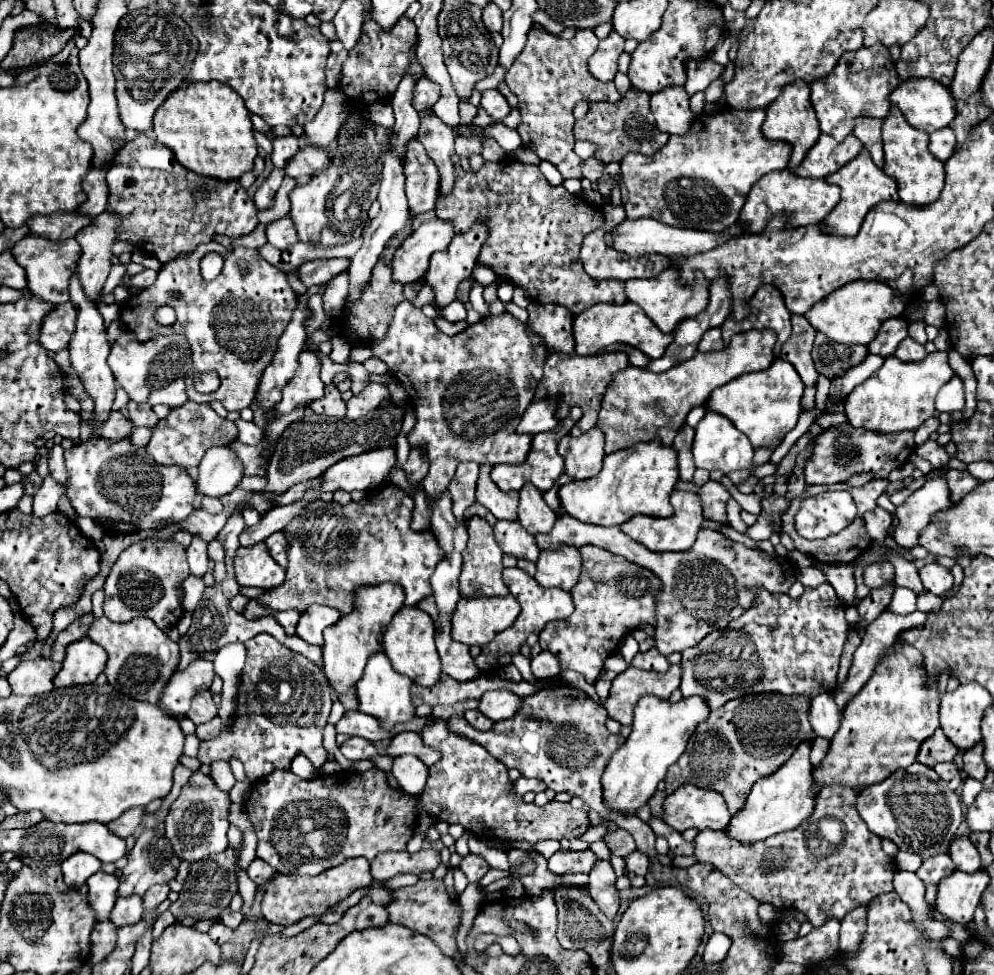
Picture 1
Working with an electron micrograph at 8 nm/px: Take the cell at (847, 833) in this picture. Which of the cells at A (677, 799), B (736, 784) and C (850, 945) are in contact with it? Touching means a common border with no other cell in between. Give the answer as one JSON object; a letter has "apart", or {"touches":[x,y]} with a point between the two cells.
{"A":{"touches":[712,829]},"B":"apart","C":{"touches":[852,911]}}

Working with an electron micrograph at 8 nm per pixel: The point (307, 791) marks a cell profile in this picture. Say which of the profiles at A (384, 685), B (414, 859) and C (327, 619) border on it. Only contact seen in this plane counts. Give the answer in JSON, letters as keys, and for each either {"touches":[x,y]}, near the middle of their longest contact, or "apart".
{"A":"apart","B":{"touches":[385,852]},"C":"apart"}

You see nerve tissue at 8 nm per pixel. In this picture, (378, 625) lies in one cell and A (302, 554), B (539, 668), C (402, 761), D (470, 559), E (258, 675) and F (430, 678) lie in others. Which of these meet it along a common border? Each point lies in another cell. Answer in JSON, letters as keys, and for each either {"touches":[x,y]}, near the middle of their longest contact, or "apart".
{"A":{"touches":[377,584]},"B":"apart","C":"apart","D":"apart","E":{"touches":[328,682]},"F":{"touches":[386,629]}}

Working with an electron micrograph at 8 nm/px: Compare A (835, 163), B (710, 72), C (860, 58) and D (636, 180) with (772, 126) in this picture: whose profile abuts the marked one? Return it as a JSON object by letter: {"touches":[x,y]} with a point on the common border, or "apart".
{"A":{"touches":[807,152]},"B":"apart","C":{"touches":[814,109]},"D":{"touches":[775,139]}}

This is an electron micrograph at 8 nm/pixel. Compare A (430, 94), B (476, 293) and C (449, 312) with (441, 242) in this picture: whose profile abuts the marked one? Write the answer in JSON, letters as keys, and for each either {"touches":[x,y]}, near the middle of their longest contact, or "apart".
{"A":"apart","B":"apart","C":"apart"}

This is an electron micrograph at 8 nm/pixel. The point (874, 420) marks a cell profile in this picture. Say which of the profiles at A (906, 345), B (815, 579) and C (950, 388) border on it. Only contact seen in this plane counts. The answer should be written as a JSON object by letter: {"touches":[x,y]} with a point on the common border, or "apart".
{"A":{"touches":[909,361]},"B":"apart","C":{"touches":[939,391]}}

